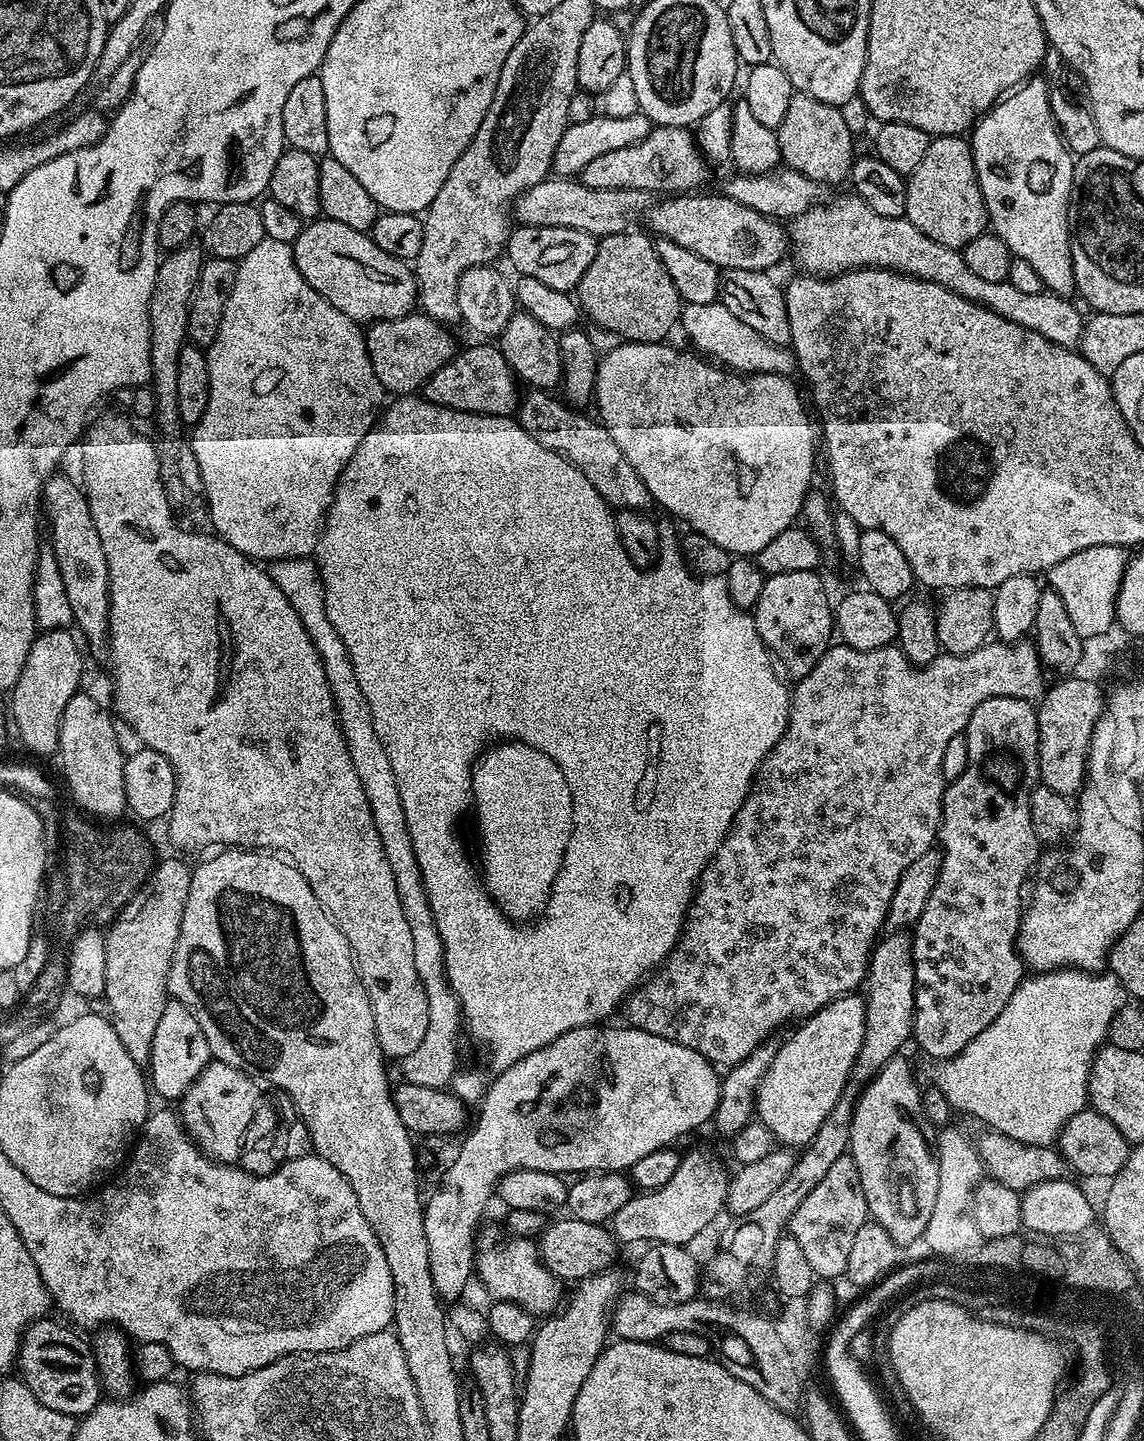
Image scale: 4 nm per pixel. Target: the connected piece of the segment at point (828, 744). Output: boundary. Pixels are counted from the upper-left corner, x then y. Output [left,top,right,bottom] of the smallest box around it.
[622,642,1046,1070]

